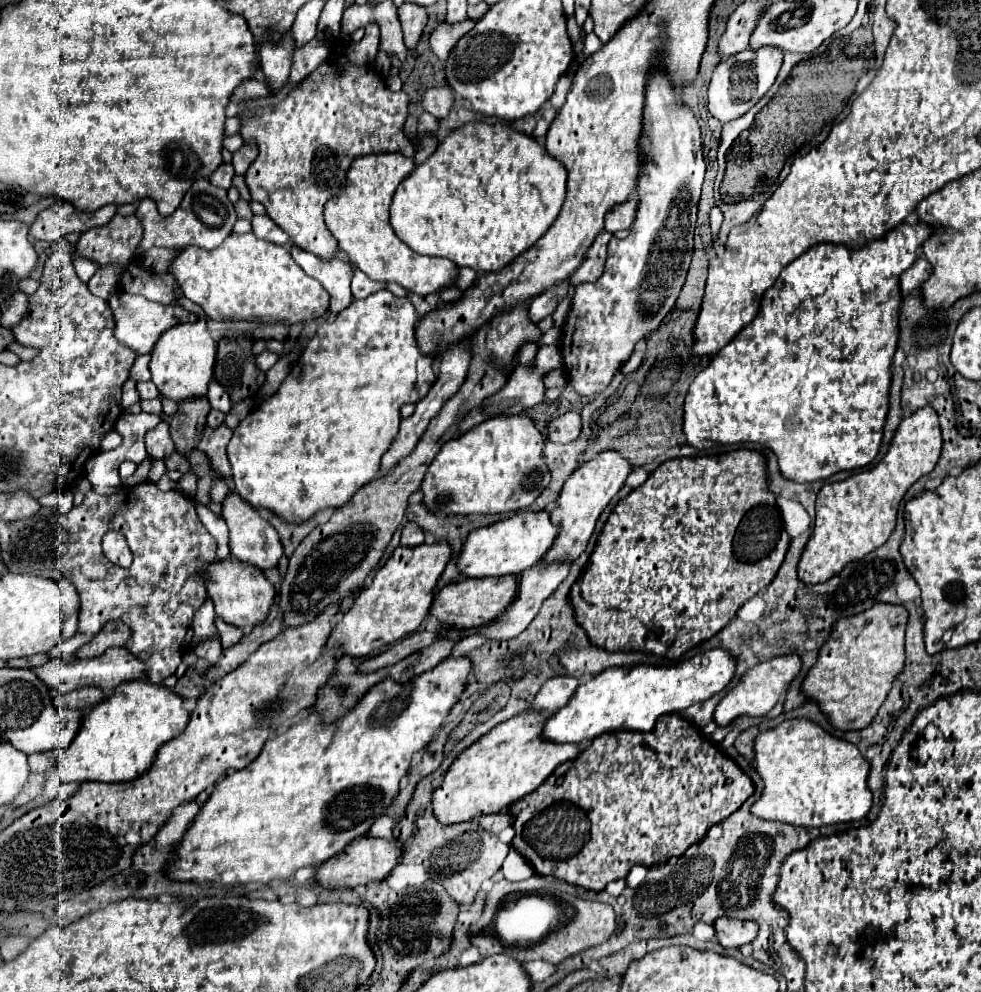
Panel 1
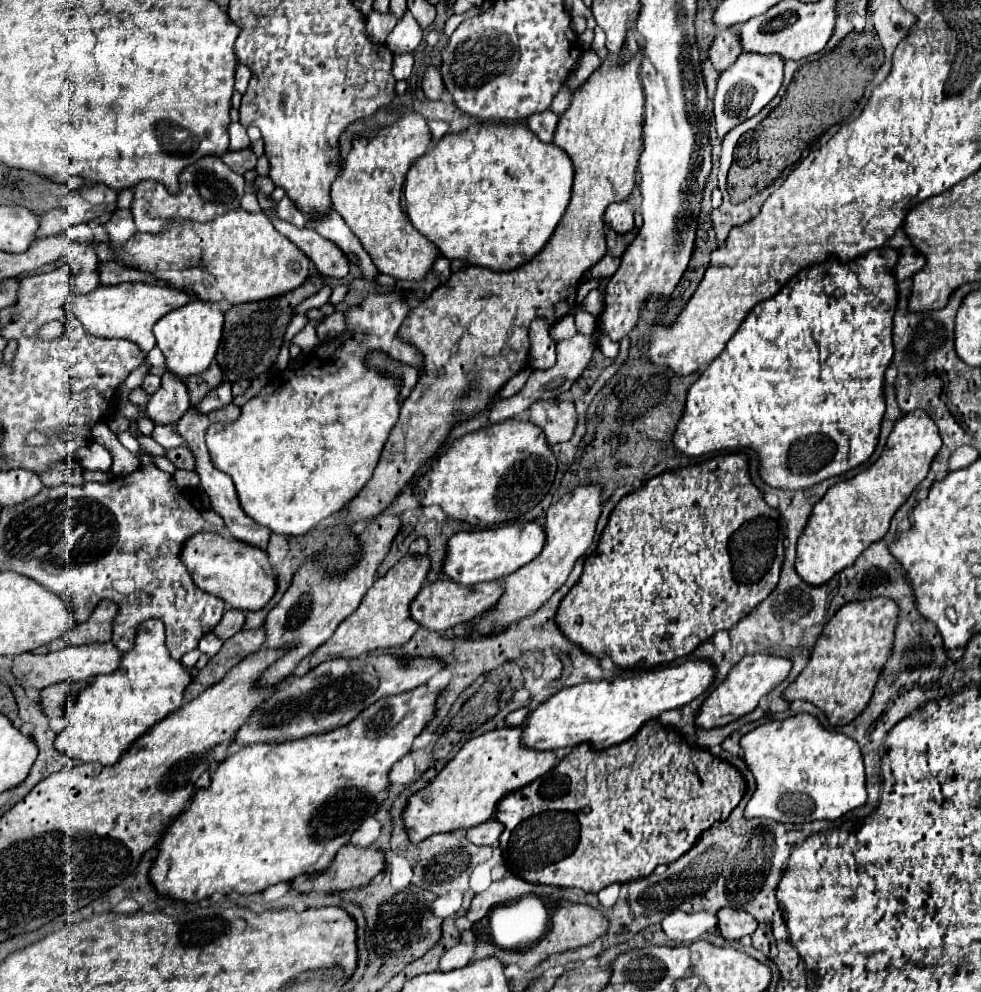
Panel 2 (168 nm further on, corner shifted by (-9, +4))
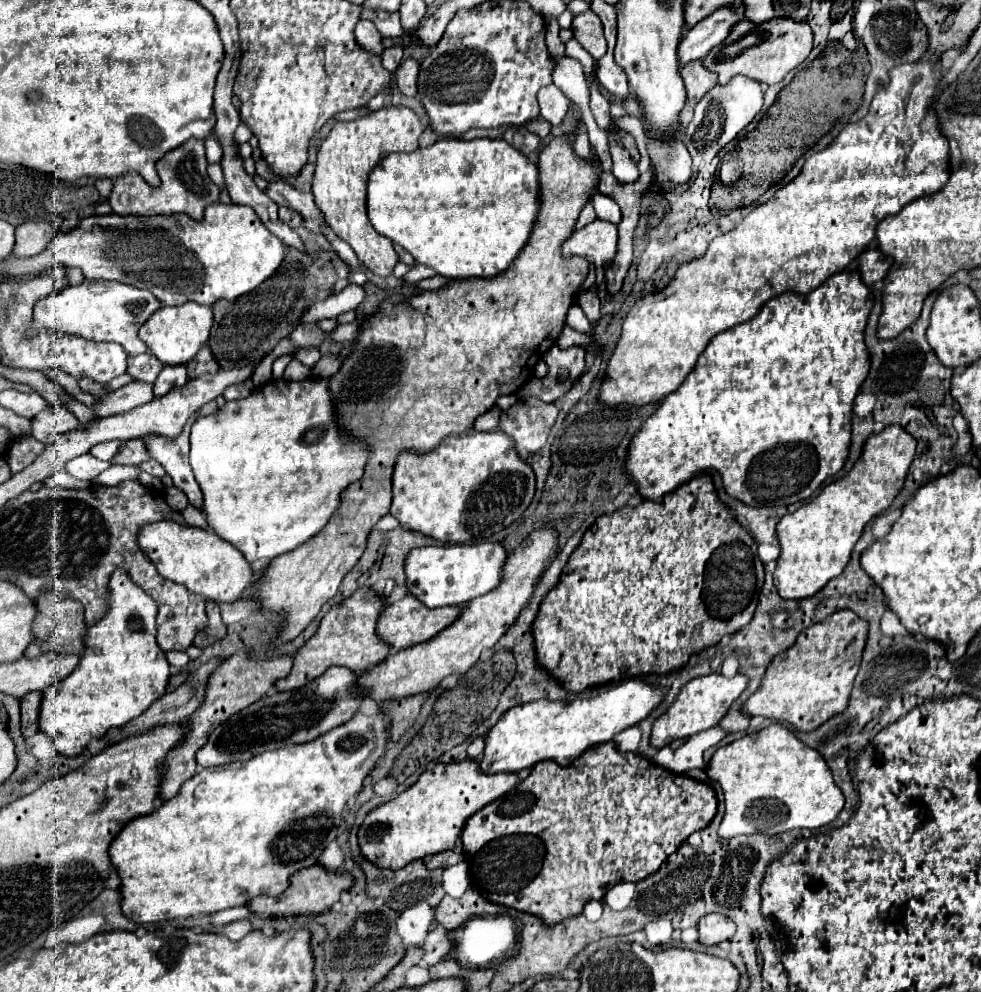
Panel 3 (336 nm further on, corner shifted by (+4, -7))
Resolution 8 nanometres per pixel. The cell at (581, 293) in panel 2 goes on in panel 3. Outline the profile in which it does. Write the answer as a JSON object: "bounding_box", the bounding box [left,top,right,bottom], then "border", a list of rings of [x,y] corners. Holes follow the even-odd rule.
{"bounding_box":[562,220,616,286],"border":[[[594,220],[592,224],[572,232],[572,236],[562,244],[562,256],[582,256],[592,262],[596,270],[596,285],[600,286],[604,282],[604,272],[612,266],[616,256],[616,242],[616,226],[604,220]]]}

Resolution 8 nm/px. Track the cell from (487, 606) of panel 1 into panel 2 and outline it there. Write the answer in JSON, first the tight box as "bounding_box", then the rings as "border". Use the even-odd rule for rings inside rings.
{"bounding_box":[411,579,503,631],"border":[[[443,579],[443,581],[429,583],[421,589],[421,593],[411,603],[411,613],[413,613],[413,619],[425,625],[427,629],[445,631],[457,623],[471,621],[483,615],[485,611],[493,609],[501,599],[501,593],[503,593],[501,581],[489,581],[489,585],[453,585],[453,581]]]}

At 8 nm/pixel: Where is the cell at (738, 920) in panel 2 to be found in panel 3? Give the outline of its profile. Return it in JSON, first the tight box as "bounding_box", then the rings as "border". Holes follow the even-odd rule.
{"bounding_box":[698,914,736,946],"border":[[[706,914],[698,922],[698,942],[702,946],[714,946],[724,940],[730,940],[736,932],[736,924],[724,914]]]}

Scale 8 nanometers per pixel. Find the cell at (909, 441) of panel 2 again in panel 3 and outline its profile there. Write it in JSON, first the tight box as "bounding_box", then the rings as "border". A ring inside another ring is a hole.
{"bounding_box":[774,426,916,600],"border":[[[886,426],[882,432],[870,434],[864,442],[862,456],[846,476],[824,486],[812,502],[778,522],[780,556],[774,570],[774,586],[784,600],[814,596],[832,578],[842,574],[864,526],[880,516],[902,488],[914,452],[916,440],[900,426]]]}

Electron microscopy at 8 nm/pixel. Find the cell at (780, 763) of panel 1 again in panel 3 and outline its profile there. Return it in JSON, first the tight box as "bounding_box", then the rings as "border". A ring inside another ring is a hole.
{"bounding_box":[706,724,844,838],"border":[[[772,724],[768,728],[762,728],[760,732],[746,734],[726,746],[720,746],[714,752],[712,760],[708,762],[706,774],[710,780],[716,780],[724,792],[726,810],[722,816],[722,824],[718,828],[720,838],[732,838],[738,834],[756,834],[756,832],[772,836],[794,828],[814,830],[832,822],[844,806],[844,796],[840,788],[834,784],[832,772],[824,762],[824,758],[816,750],[800,742],[782,724]]]}

